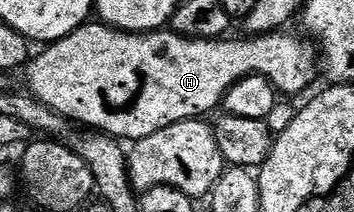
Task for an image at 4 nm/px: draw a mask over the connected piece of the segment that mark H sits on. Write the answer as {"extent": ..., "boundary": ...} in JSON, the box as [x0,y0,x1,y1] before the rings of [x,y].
{"extent":[24,23,320,143],"boundary":[[[105,23],[94,24],[82,25],[64,39],[47,44],[43,48],[46,50],[25,66],[24,74],[30,84],[29,92],[45,105],[71,122],[79,121],[82,127],[89,127],[126,143],[142,141],[177,121],[201,118],[206,115],[202,113],[209,109],[217,105],[219,108],[227,91],[245,77],[267,77],[282,95],[302,93],[317,79],[318,73],[320,77],[320,53],[315,42],[305,36],[297,37],[291,31],[250,35],[245,38],[247,41],[205,41],[181,37],[173,31],[128,33]]]}

